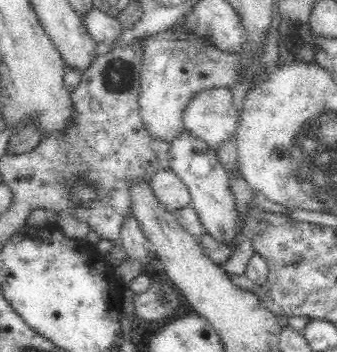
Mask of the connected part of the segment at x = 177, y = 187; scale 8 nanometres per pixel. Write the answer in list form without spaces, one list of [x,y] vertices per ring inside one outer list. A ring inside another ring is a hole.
[[[159,169],[151,177],[151,186],[160,205],[170,212],[187,207],[191,196],[186,184],[171,170]]]

